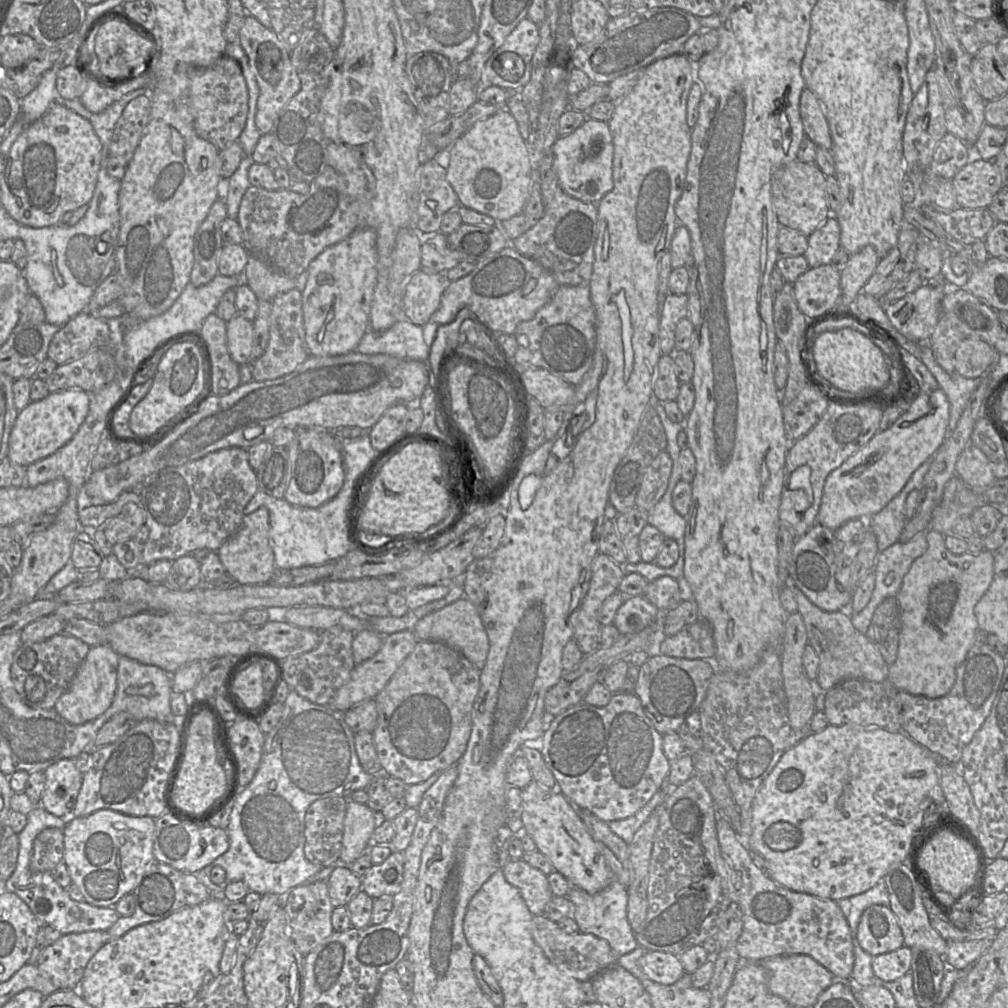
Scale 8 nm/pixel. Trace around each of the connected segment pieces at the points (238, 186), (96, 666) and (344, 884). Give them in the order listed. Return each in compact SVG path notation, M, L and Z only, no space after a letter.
M244 155L237 170L228 179L221 192L220 198L224 198L227 215L231 219L238 219L242 197L251 185L248 178L248 170L253 163L252 155Z
M108 644L90 647L68 689L55 703L54 710L73 725L84 724L102 715L112 704L116 693L118 656Z
M340 863L327 880L329 896L334 907L347 906L362 889L362 878L355 874L350 865Z

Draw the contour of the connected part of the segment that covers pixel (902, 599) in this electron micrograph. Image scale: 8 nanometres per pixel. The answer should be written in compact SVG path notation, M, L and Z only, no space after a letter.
M928 529L926 552L915 559L903 578L896 596L899 607L900 632L896 661L889 666L888 678L898 690L928 698L945 696L956 681L956 670L965 660L979 628L974 607L989 588L994 577L994 552L983 550L978 554L951 553L945 546L945 535Z

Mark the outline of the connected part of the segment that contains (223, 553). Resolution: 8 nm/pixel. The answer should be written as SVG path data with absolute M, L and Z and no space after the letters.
M260 507L249 515L244 515L240 528L216 551L226 573L241 585L267 584L276 567L274 554L269 545L269 513Z

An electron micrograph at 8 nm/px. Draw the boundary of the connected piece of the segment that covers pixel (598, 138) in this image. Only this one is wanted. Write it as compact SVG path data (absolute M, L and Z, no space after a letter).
M587 119L571 134L559 137L552 145L553 168L559 184L568 195L586 203L598 204L612 190L614 147L607 122Z

